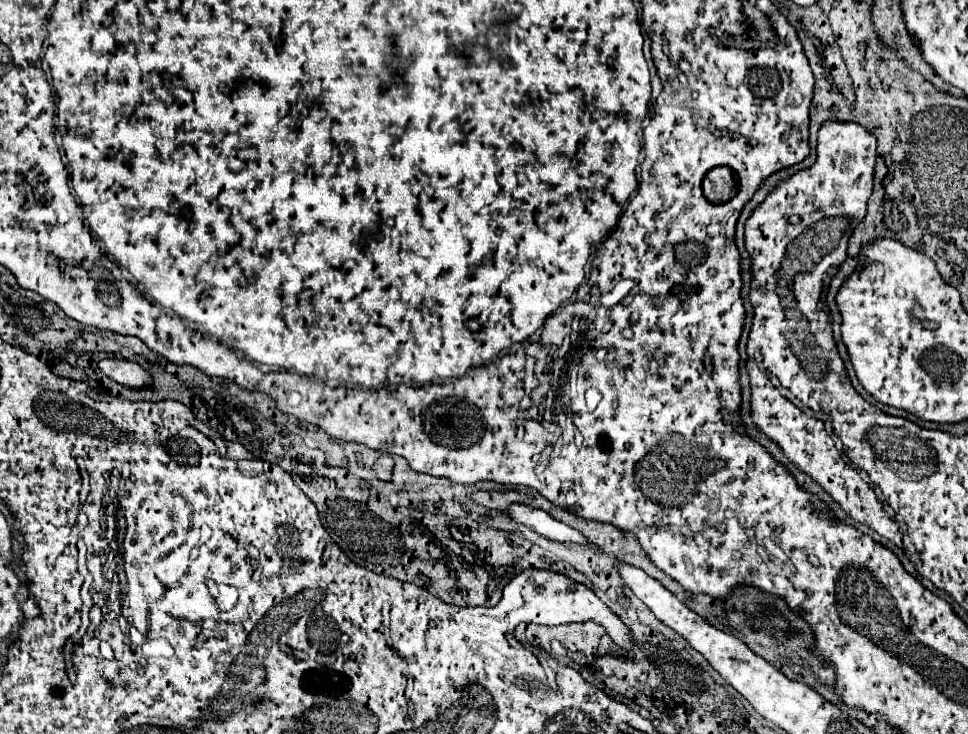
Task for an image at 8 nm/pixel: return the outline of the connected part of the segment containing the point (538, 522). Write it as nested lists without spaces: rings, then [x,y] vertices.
[[[511,505],[507,515],[517,523],[523,523],[523,525],[535,529],[539,535],[543,535],[547,539],[571,541],[571,543],[579,543],[583,547],[589,547],[589,543],[585,543],[585,539],[581,539],[579,531],[563,525],[561,521],[553,519],[551,515],[547,515],[541,509],[533,509],[533,507],[527,507],[527,505]]]

